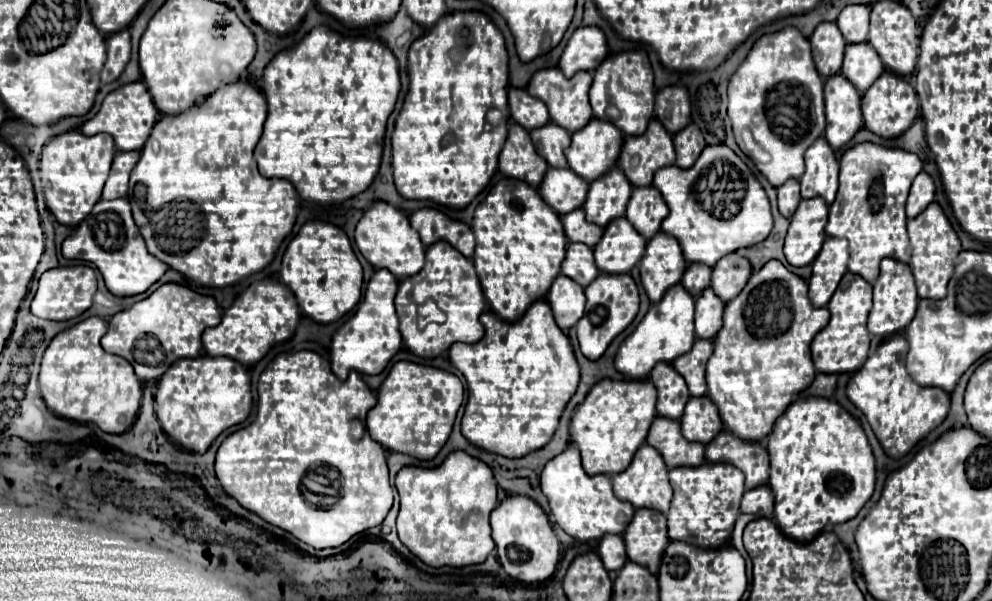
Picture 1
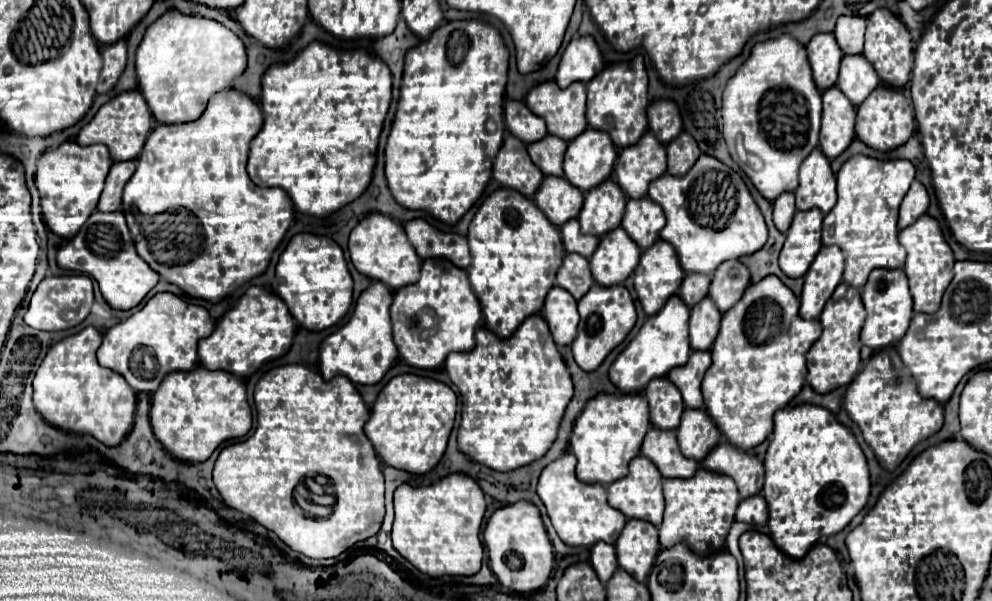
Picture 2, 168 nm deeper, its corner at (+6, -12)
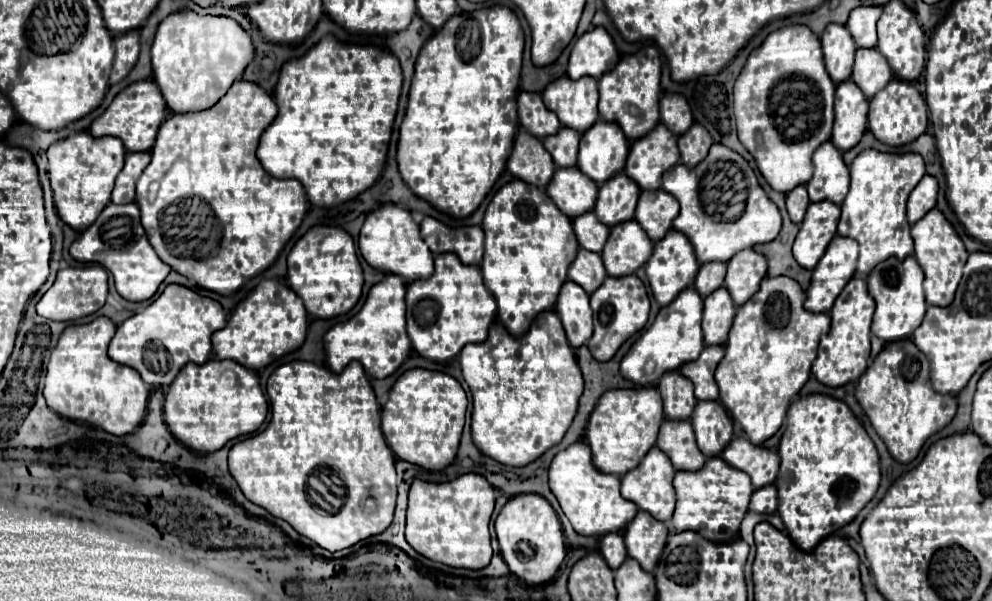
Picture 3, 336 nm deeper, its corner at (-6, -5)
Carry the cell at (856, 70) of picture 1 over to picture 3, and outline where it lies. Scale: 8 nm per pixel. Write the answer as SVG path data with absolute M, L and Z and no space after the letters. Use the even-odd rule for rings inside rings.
M858 49L852 79L866 99L872 99L892 79L892 71L878 49Z

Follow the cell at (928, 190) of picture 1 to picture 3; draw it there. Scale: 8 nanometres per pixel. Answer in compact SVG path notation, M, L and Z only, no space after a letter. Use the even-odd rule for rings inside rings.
M924 175L922 181L914 187L914 191L908 197L908 223L910 225L914 225L930 209L936 207L936 195L938 195L938 181L936 181L936 177Z

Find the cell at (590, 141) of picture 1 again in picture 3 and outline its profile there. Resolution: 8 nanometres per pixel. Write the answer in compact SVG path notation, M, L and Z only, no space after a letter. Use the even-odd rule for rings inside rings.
M598 121L580 139L578 169L596 183L604 183L624 169L628 139L618 123Z

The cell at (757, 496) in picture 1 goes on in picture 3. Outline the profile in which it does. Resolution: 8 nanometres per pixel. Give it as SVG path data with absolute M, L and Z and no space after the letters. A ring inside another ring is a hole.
M774 485L756 489L752 493L750 511L754 511L754 513L776 513L776 507L778 507L778 495L776 495Z

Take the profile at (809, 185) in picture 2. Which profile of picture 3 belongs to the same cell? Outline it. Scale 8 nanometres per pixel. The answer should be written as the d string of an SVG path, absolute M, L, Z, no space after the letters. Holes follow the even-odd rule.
M830 141L822 143L812 157L814 177L806 185L810 199L832 201L840 205L850 186L849 168L842 161L842 151L838 151Z

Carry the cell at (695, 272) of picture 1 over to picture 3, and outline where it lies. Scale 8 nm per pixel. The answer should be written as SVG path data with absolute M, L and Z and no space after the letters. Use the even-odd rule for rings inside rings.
M704 263L700 265L694 287L704 299L706 295L710 295L712 291L724 285L724 277L726 277L726 263Z

